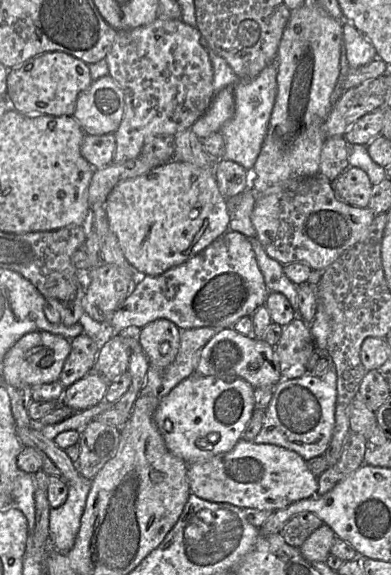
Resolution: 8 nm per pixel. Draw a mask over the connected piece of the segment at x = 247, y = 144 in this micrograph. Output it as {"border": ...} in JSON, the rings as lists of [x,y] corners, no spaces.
{"border":[[[202,35],[200,37],[200,45],[201,44],[208,53],[213,67],[214,96],[228,85],[234,87],[234,115],[227,120],[219,130],[225,142],[225,151],[222,158],[234,161],[249,171],[251,183],[252,169],[266,137],[277,96],[277,56],[276,60],[266,66],[254,79],[251,81],[243,81],[235,74],[228,63],[210,48]]]}

